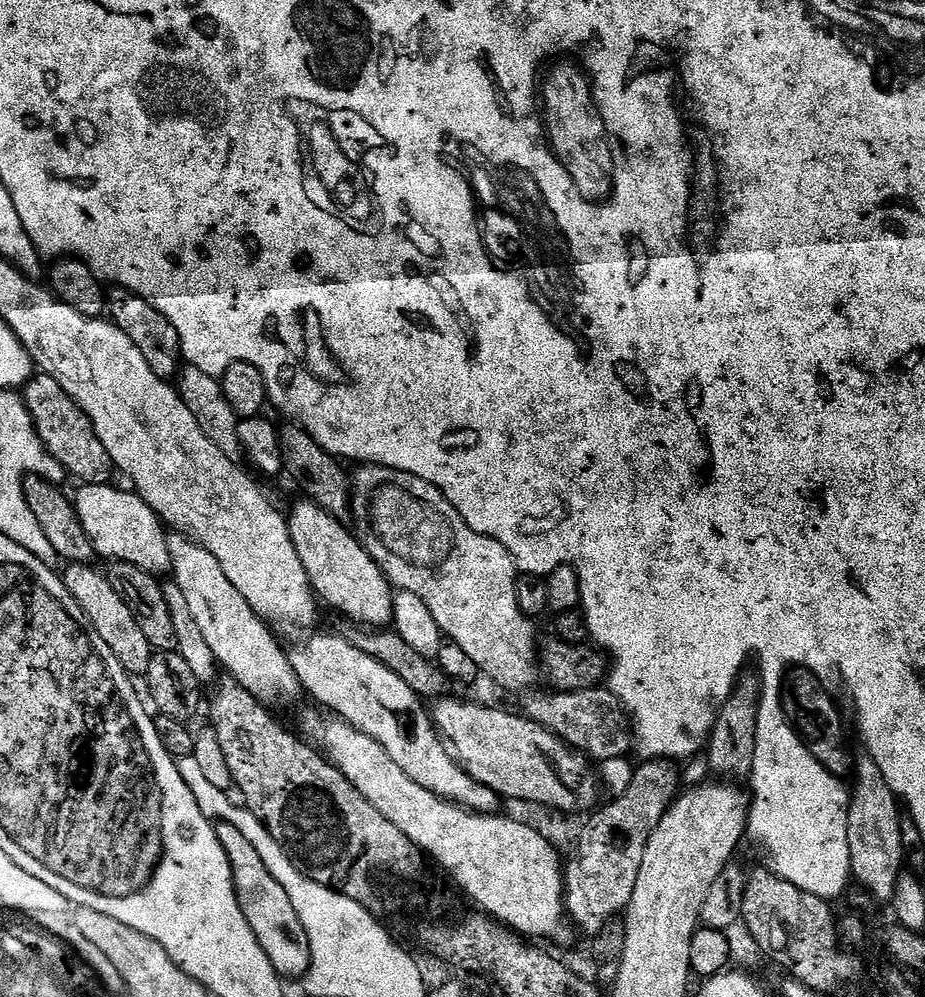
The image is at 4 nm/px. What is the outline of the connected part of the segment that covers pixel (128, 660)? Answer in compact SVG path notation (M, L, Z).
M91 563L68 564L65 572L62 572L66 590L70 590L74 602L78 602L82 614L86 614L88 623L96 631L98 638L102 638L102 642L106 642L106 646L110 646L112 653L120 659L124 671L133 678L143 677L150 666L154 649L150 646L150 642L146 642L146 634L142 634L138 622L134 622L130 606L126 606L126 602L122 602L114 586L110 586L107 575L101 569L99 572L92 567Z

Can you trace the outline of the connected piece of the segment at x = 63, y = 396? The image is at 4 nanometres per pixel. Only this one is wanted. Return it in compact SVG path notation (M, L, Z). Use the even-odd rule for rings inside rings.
M33 375L24 385L22 395L40 440L69 477L80 480L76 482L81 485L106 484L113 479L112 459L110 454L106 454L106 446L102 446L98 439L92 419L77 406L70 394L66 394L66 390L62 390L62 386L58 386L58 382L54 382L54 378Z

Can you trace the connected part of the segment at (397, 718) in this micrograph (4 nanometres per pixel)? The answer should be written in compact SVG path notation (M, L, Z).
M340 634L312 636L294 645L288 652L288 661L305 693L309 692L322 707L332 711L329 713L345 720L354 730L374 738L418 786L426 786L434 795L467 808L469 812L496 814L501 811L501 797L482 786L482 782L474 782L474 778L460 768L447 744L440 739L425 701L410 690L394 670L382 666L382 662L374 662L370 654L362 654L358 646L350 646Z

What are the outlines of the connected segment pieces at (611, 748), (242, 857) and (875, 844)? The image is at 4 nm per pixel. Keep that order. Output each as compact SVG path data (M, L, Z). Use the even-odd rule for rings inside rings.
M607 686L577 692L547 691L533 691L528 694L533 696L525 695L523 715L534 723L541 724L547 732L559 736L565 744L596 762L619 756L627 757L630 753L628 751L633 751L634 728L630 717L624 711L619 698Z
M217 823L215 825L218 842L222 842L222 850L226 850L226 858L230 862L234 890L238 898L238 906L250 926L254 930L254 938L258 938L258 946L266 950L266 958L270 958L270 966L285 981L299 981L307 976L308 967L312 964L310 942L302 922L298 918L298 910L294 910L294 902L290 902L290 894L282 890L278 878L266 870L262 858L254 846L234 826Z
M867 754L861 756L861 760L857 759L854 764L854 777L856 776L856 785L851 785L850 799L848 801L848 841L850 842L850 866L852 867L852 876L854 877L855 883L867 892L867 895L871 897L873 901L884 900L884 902L888 902L891 901L894 890L898 886L898 878L902 874L902 869L905 867L902 826L900 825L900 821L902 819L902 804L898 797L890 790L890 786L886 782L886 778L882 778L882 770L878 770L878 766L875 762L873 762L871 756Z

